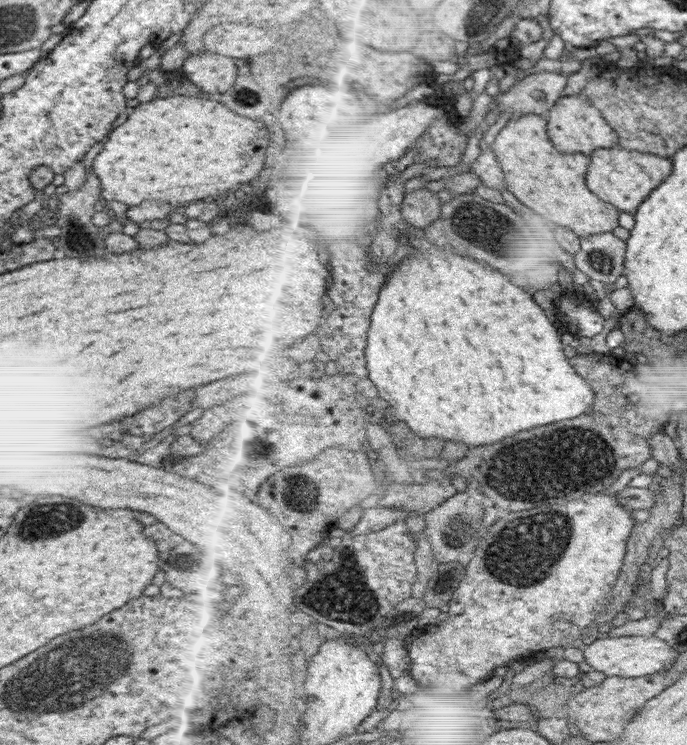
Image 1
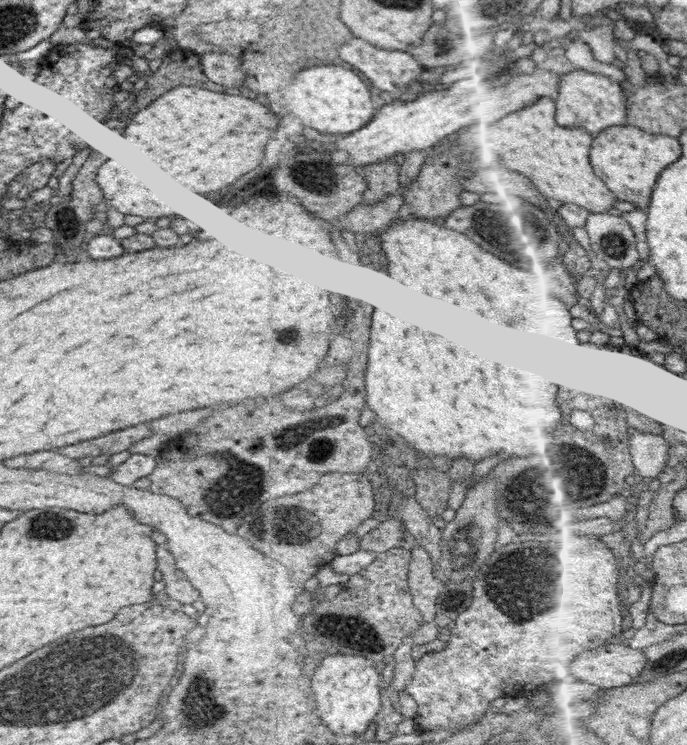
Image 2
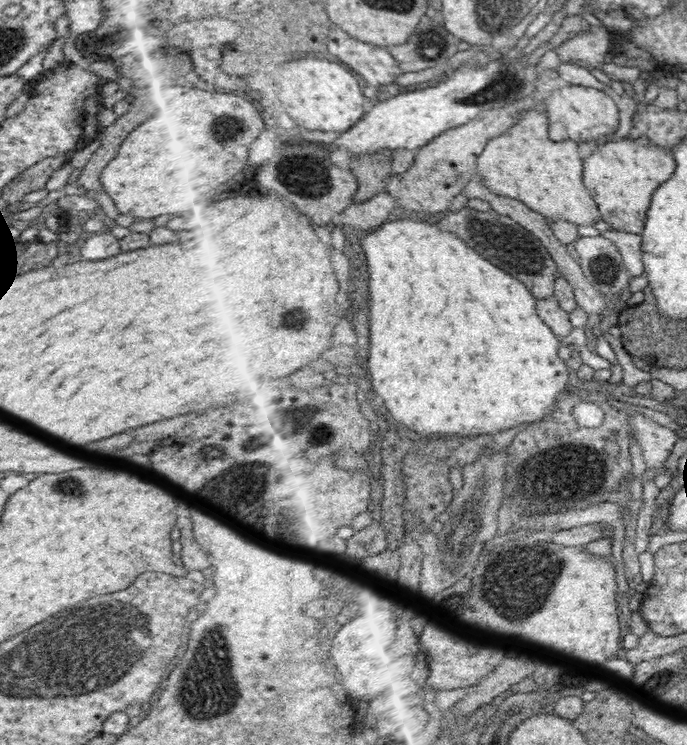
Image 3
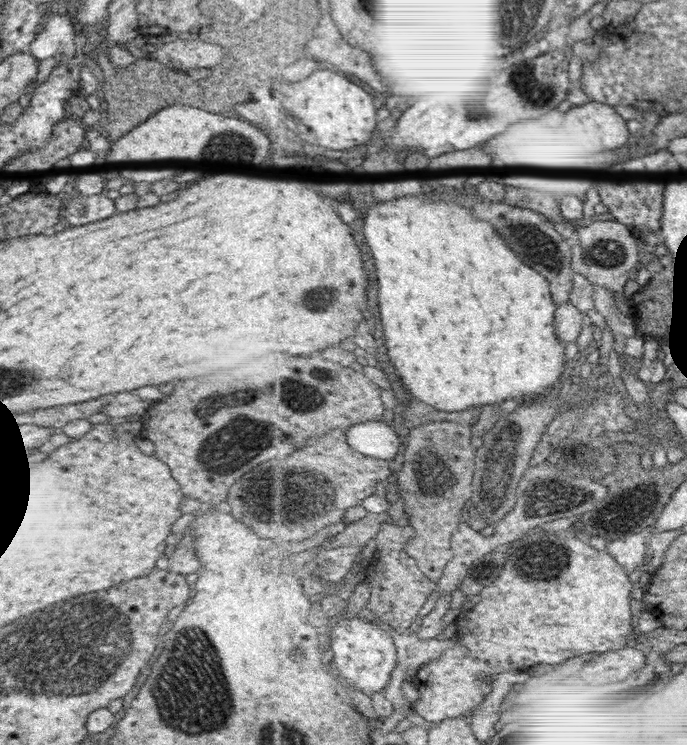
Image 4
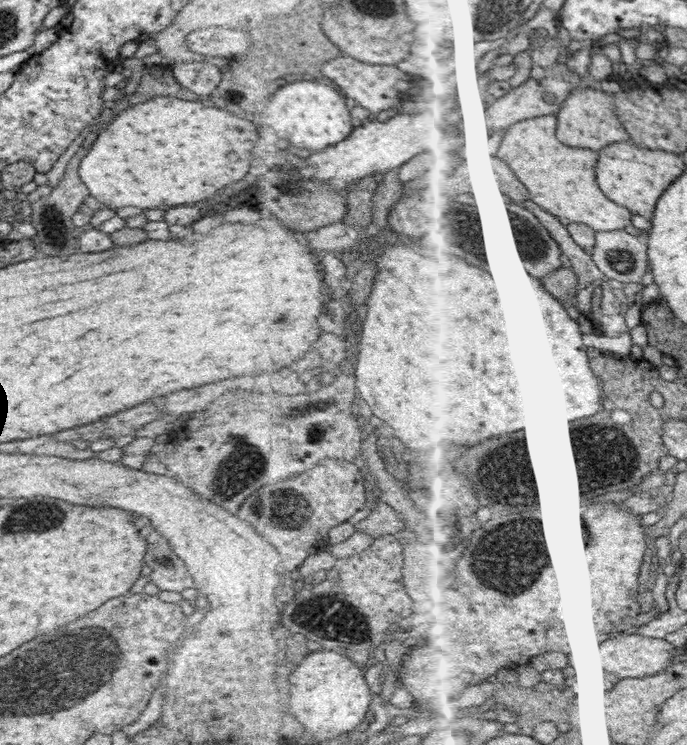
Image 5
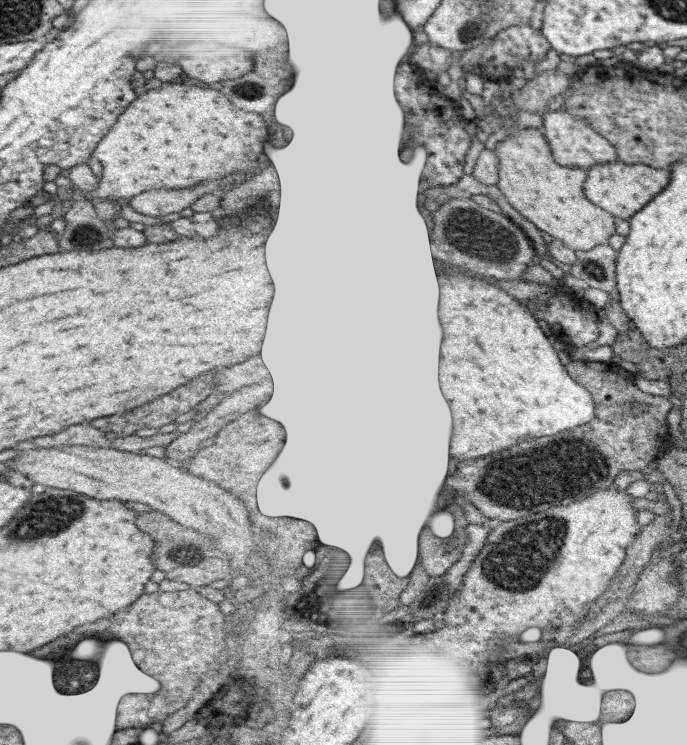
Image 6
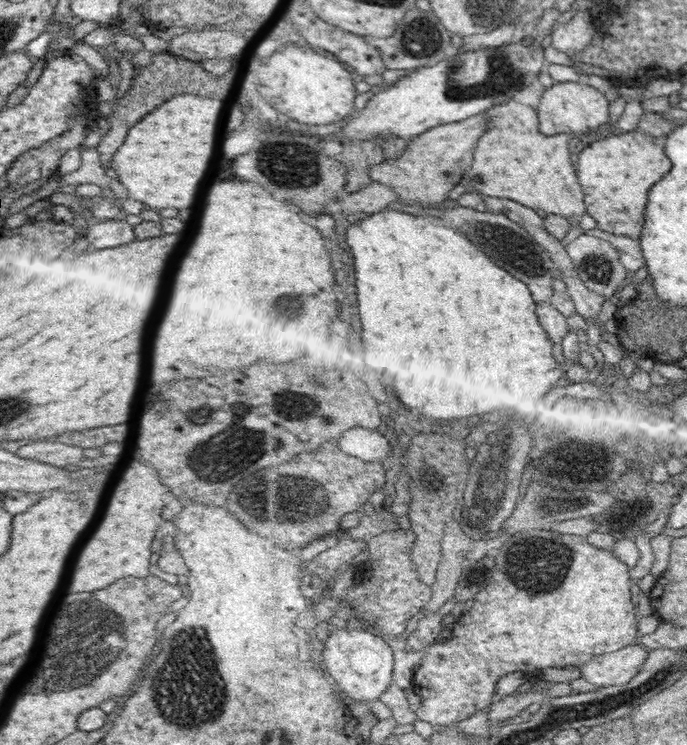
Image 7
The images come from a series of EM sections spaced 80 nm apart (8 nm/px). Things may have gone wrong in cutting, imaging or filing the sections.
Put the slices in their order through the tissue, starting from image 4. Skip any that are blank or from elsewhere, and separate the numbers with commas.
4, 7, 3, 2, 5, 1, 6

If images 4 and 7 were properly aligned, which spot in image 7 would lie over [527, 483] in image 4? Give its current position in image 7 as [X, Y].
[527, 489]

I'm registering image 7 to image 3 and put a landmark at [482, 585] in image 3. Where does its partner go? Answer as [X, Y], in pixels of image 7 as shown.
[496, 564]

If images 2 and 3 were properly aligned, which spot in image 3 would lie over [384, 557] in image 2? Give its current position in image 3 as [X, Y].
[373, 558]

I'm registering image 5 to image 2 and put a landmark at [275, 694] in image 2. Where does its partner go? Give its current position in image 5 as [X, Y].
[255, 688]

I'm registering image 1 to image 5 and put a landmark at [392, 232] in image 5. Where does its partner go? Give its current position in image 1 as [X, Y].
[404, 216]

